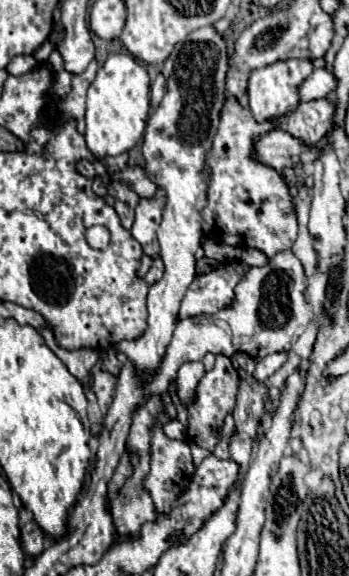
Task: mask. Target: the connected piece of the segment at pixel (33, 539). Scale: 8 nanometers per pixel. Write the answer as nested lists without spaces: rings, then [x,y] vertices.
[[[30,520],[28,524],[22,526],[20,542],[22,542],[22,548],[28,556],[40,556],[44,550],[44,540],[46,540],[46,536],[34,520]]]

